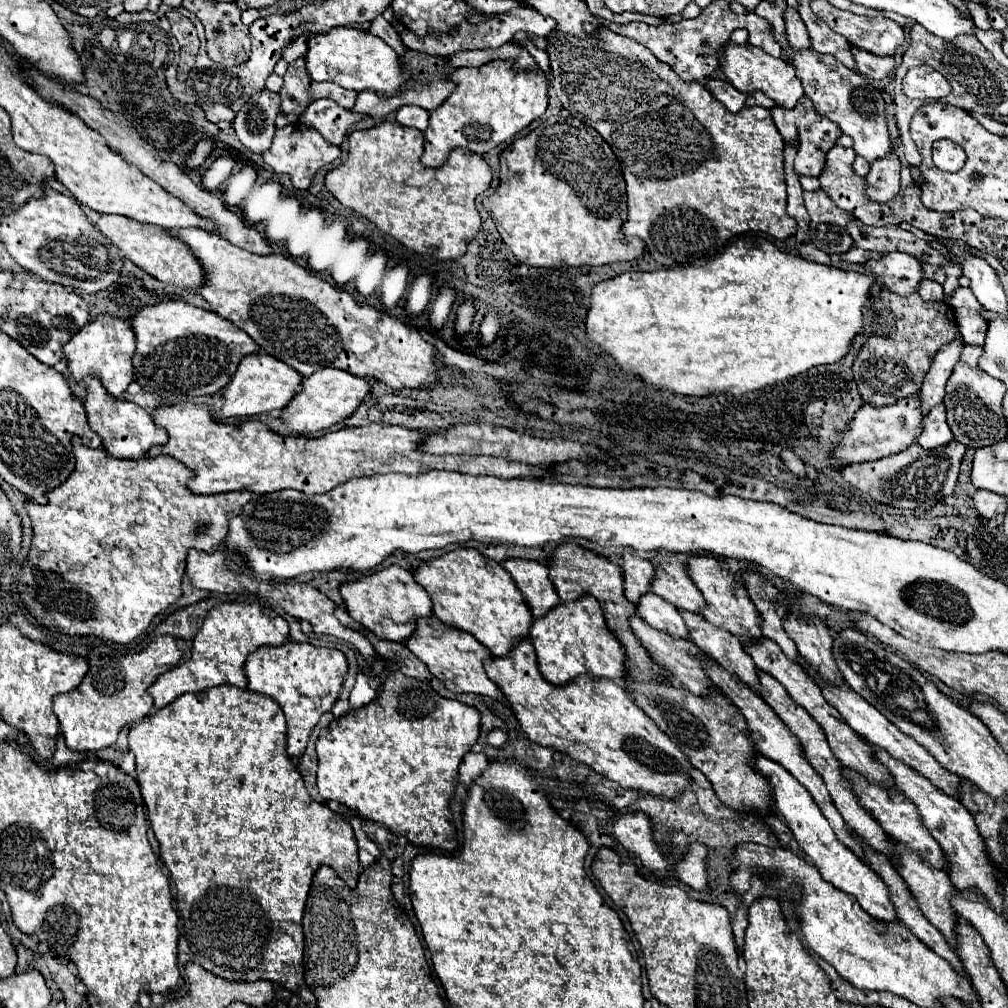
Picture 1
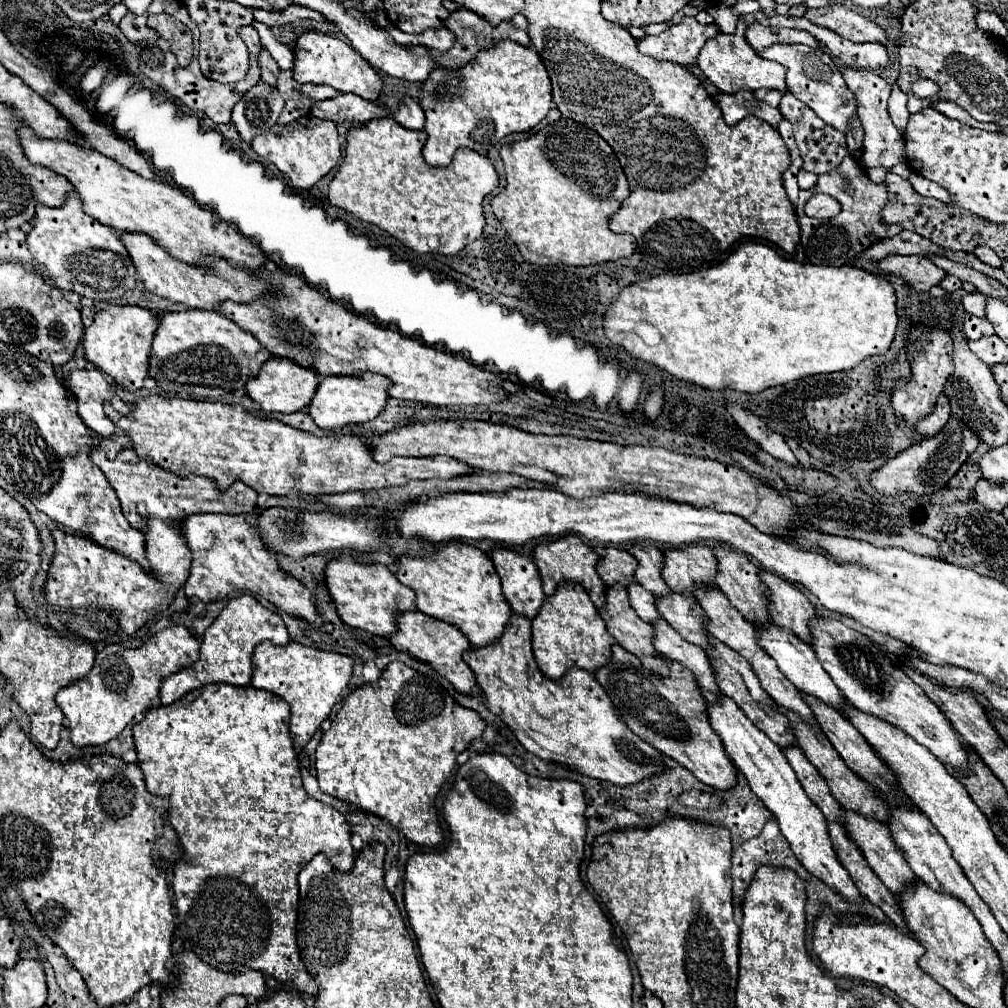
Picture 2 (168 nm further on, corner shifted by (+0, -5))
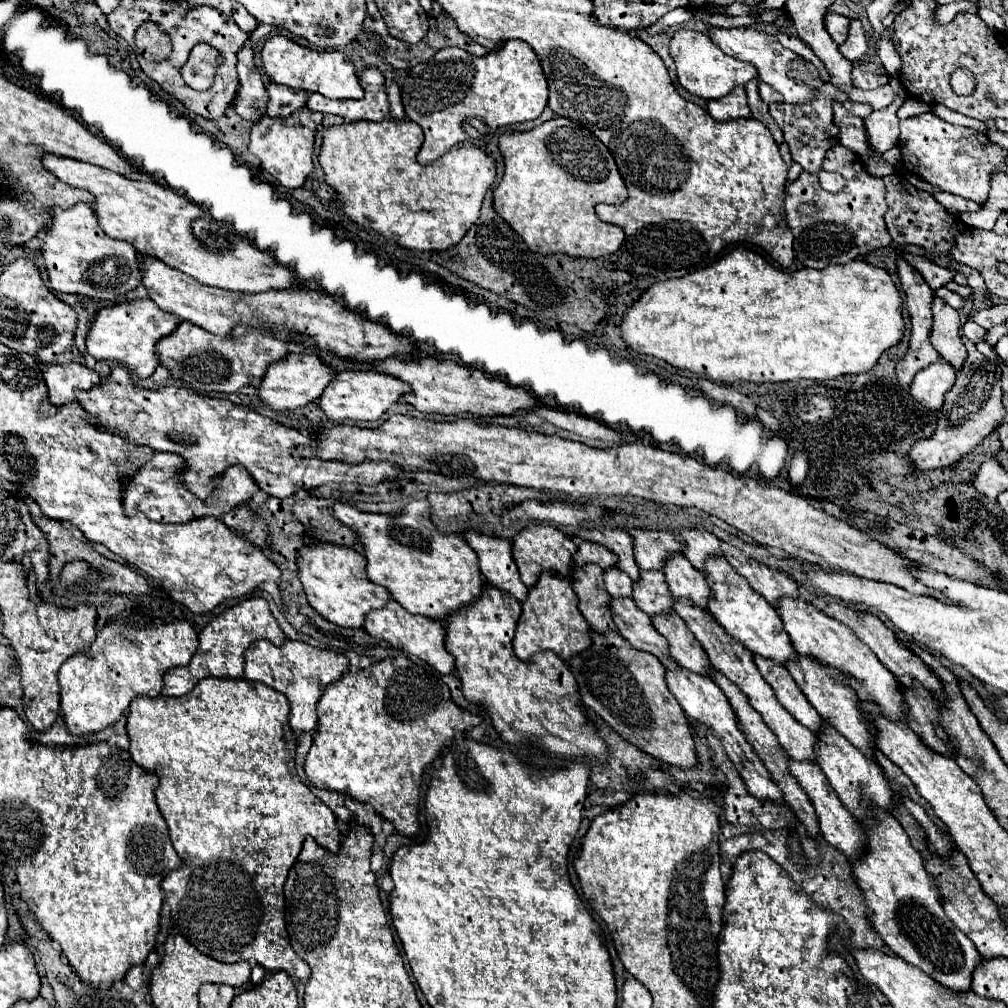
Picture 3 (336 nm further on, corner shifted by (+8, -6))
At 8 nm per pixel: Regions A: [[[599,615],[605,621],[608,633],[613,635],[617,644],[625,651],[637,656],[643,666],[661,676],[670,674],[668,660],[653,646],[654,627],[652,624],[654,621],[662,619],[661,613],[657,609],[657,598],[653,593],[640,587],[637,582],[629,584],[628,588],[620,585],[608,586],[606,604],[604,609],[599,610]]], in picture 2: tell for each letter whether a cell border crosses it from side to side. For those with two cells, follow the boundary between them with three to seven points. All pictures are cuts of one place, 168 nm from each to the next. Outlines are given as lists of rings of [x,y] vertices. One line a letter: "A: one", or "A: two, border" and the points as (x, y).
A: two, border (627, 588), (626, 593), (632, 609), (641, 619), (651, 624)

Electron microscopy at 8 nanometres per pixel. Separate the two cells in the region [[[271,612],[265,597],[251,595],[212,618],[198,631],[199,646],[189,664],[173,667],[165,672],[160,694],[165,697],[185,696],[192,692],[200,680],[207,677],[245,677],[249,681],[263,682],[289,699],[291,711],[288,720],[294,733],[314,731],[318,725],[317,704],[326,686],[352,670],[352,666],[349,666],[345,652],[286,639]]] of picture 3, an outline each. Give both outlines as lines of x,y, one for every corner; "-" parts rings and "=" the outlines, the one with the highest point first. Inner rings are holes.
251,595
222,614
212,618
210,622
198,631
199,646
189,664
170,668
163,675
164,686
161,695
165,697
185,696
192,692
200,680
207,677
241,678
244,677
244,655
250,644
256,640
271,641
274,646
282,646
286,636
281,626
271,613
268,600
262,595
=
285,639
283,645
279,647
274,646
271,641
256,640
245,651
244,677
249,681
263,682
263,684
277,690
277,692
281,692
289,699
291,711
288,720
294,733
314,731
316,725
318,725
317,704
323,696
326,686
352,670
352,666
349,666
349,660
345,656
347,656
345,652
310,646
306,642
300,642
300,640

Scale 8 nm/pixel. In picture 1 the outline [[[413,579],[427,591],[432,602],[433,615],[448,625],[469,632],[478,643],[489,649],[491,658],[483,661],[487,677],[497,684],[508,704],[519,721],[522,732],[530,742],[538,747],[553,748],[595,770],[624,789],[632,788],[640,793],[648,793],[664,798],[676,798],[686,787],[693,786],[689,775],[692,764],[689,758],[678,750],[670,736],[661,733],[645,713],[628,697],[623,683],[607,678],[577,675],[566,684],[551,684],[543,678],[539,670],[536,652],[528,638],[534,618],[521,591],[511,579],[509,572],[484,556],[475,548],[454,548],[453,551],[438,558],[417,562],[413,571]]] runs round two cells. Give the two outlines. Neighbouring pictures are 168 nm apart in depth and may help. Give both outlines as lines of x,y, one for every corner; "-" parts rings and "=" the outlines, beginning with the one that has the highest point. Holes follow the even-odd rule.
454,548
438,558
417,562
413,579
427,591
433,615
469,632
492,656
505,656
512,645
528,637
534,618
509,572
475,548
=
528,637
512,645
505,656
492,656
483,661
487,677
497,684
508,704
519,721
522,732
530,742
538,747
553,748
595,770
624,789
632,788
640,793
648,793
664,798
676,798
686,787
693,786
689,775
692,764
689,758
678,750
670,736
661,733
645,713
628,697
623,683
614,682
607,678
577,675
574,680
566,684
551,684
543,678
539,670
536,652

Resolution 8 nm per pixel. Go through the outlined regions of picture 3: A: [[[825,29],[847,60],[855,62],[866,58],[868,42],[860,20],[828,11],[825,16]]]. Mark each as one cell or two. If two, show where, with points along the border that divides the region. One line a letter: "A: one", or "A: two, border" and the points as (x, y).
A: two, border (850, 19), (846, 38), (838, 45)

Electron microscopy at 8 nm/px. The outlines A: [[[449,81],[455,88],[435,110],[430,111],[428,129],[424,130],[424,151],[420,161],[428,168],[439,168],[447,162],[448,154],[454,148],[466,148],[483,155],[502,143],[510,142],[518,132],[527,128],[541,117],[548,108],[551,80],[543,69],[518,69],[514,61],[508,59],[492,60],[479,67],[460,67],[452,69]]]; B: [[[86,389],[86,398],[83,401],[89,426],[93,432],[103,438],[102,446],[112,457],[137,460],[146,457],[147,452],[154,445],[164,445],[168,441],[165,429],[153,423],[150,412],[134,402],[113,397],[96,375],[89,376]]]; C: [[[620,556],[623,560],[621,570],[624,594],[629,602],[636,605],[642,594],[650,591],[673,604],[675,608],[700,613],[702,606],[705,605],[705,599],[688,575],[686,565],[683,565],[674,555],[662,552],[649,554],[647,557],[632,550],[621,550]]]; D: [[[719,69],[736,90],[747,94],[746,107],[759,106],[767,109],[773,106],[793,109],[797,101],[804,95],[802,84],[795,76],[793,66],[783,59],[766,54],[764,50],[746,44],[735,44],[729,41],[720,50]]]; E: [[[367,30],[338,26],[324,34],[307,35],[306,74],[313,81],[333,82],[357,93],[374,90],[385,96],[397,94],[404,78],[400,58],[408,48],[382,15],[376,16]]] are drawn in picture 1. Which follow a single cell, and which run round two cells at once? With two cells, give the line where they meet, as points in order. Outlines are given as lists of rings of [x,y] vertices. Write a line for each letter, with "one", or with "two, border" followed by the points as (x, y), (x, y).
A: one
B: one
C: two, border (648, 556), (654, 569), (654, 574), (649, 583), (650, 590)
D: two, border (747, 95), (751, 91), (760, 90), (775, 105)
E: two, border (368, 31), (380, 37), (400, 57)

